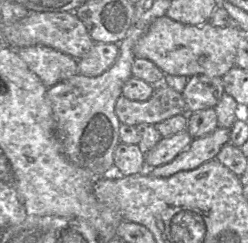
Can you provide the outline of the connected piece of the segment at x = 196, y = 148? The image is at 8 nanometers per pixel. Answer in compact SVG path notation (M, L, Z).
M217 127L211 133L194 138L189 146L172 161L148 169L154 177L168 177L179 171L192 170L215 159L221 148L230 141L230 129Z

